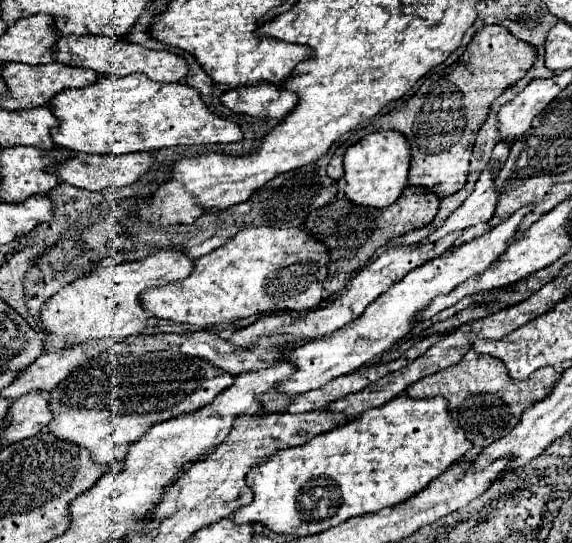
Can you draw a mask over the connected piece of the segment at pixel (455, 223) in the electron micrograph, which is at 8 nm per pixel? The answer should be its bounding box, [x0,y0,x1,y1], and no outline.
[420,168,498,244]

